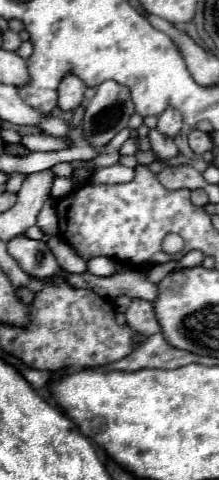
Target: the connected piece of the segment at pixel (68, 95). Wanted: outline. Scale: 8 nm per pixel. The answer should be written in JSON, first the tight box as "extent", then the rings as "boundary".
{"extent":[59,74,85,112],"boundary":[[[67,74],[61,82],[59,82],[59,108],[63,112],[69,112],[73,108],[77,108],[81,102],[83,102],[83,94],[85,94],[85,82],[81,78],[77,78],[75,74]]]}

